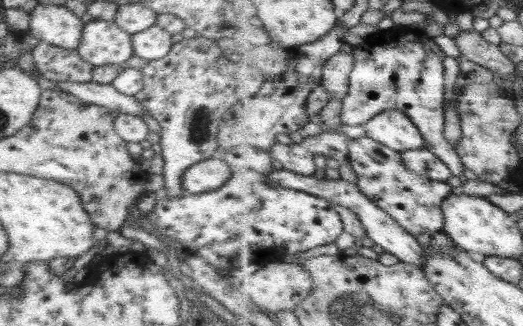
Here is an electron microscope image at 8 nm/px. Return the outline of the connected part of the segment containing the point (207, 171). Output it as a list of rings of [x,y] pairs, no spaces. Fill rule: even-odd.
[[[220,156],[204,159],[200,163],[194,163],[192,167],[186,167],[182,175],[182,186],[188,194],[216,191],[230,179],[233,171]]]

